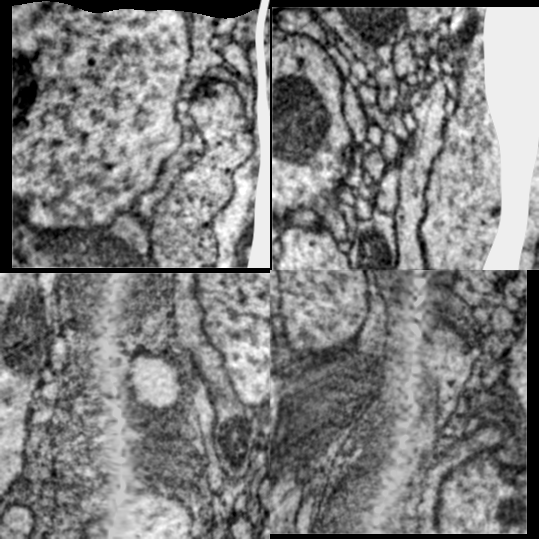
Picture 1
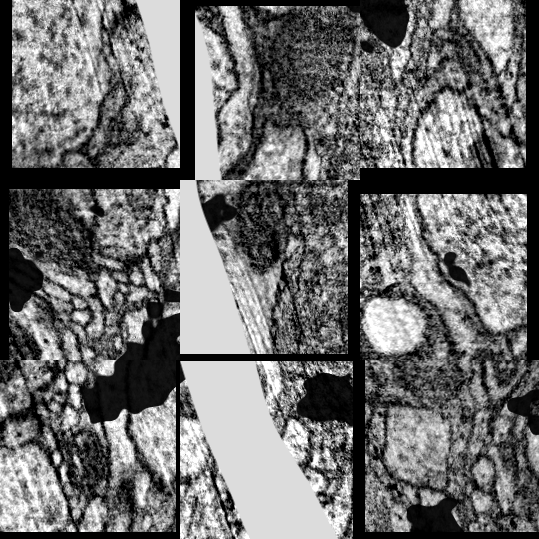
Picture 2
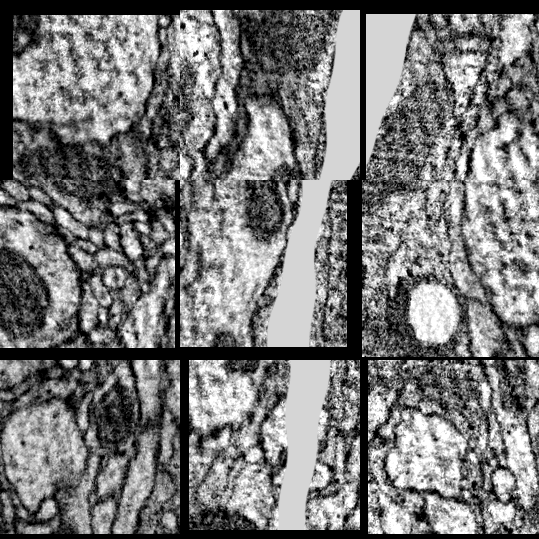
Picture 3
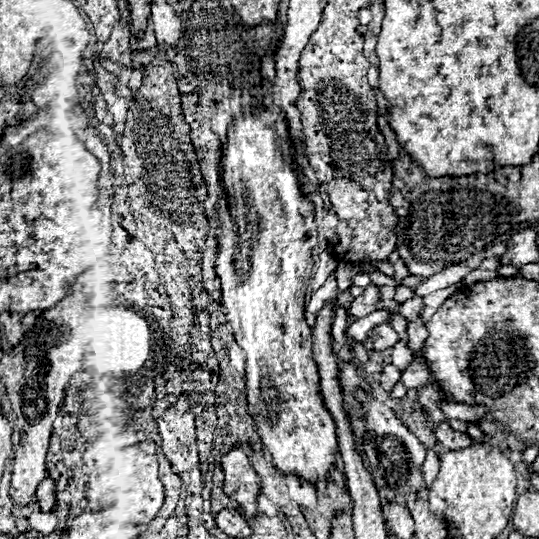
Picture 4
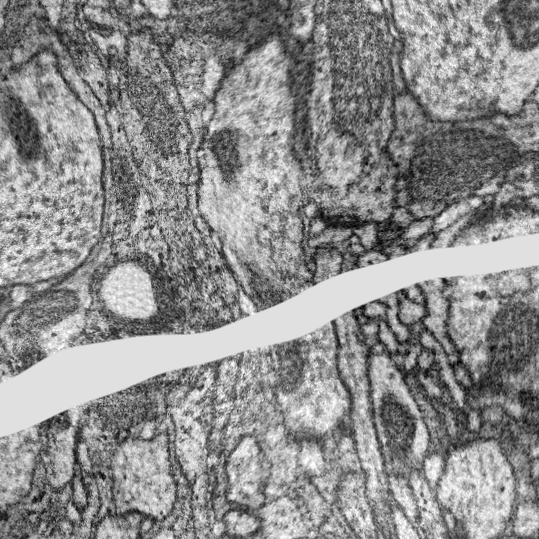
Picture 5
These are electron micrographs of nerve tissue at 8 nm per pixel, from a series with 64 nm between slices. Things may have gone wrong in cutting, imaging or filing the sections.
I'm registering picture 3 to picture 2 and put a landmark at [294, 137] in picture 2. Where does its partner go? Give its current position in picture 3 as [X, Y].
[279, 129]

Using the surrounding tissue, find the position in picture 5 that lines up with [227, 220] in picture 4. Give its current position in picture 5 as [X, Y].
[211, 165]

